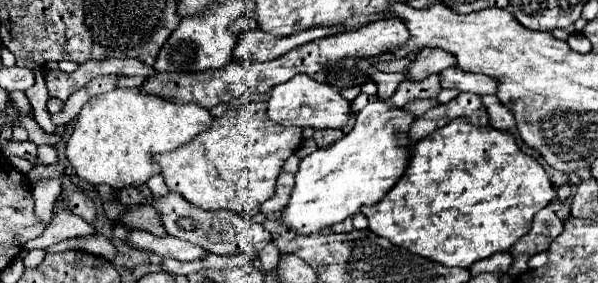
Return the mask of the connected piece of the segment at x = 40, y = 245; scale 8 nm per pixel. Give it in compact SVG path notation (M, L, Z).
M58 197L56 205L54 205L54 219L52 223L44 229L44 233L40 237L36 237L34 241L26 243L26 249L46 249L54 243L60 243L64 239L72 239L72 237L86 237L86 235L94 235L94 227L86 221L82 221L78 215L74 215L66 205L62 205L64 199Z

